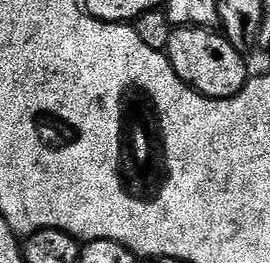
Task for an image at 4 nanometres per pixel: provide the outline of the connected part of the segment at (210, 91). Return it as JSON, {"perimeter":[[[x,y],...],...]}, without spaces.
{"perimeter":[[[193,26],[174,28],[169,37],[169,45],[165,54],[173,65],[177,77],[181,77],[181,81],[185,81],[188,87],[192,87],[194,91],[210,99],[232,99],[233,96],[241,93],[241,89],[247,84],[249,78],[247,63],[243,60],[246,59],[244,52],[237,50],[227,40],[226,34],[220,33],[215,29]]]}

